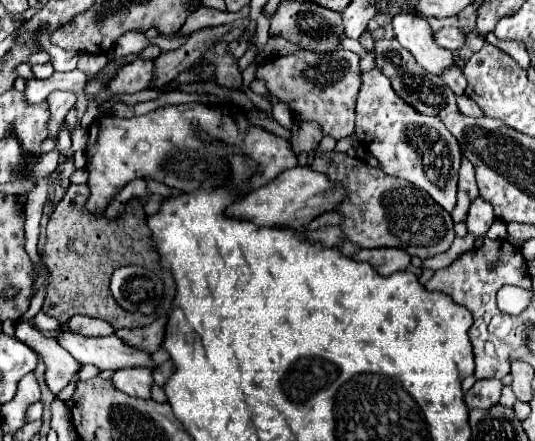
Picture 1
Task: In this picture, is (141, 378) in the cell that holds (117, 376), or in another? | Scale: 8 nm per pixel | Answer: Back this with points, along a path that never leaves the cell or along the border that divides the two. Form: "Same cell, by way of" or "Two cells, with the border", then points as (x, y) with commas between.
Same cell, by way of (129, 376)

